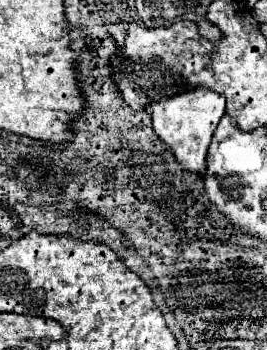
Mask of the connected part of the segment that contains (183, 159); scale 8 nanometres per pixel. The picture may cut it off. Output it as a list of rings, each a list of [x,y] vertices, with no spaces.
[[[196,89],[164,99],[152,107],[154,133],[170,147],[174,159],[182,165],[182,169],[186,169],[186,173],[196,173],[200,177],[206,175],[206,151],[224,115],[224,105],[226,105],[224,95],[214,93],[210,89]]]

